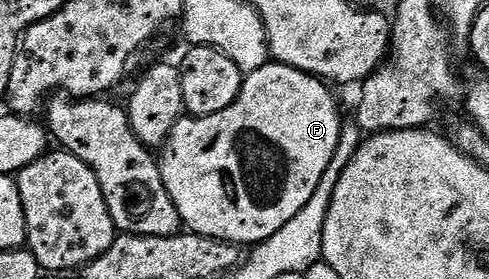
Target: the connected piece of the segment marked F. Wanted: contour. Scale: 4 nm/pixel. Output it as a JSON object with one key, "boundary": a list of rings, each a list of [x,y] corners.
{"boundary":[[[266,62],[259,70],[248,73],[242,79],[239,94],[235,98],[235,102],[231,102],[231,106],[227,106],[227,110],[219,110],[219,114],[210,116],[182,115],[175,122],[174,128],[159,152],[163,186],[167,186],[167,194],[171,194],[171,202],[175,202],[175,206],[179,210],[182,225],[190,233],[238,246],[259,245],[267,238],[271,238],[271,234],[275,234],[275,230],[283,230],[283,226],[287,226],[287,222],[291,222],[291,218],[295,218],[295,214],[299,214],[299,210],[303,210],[303,206],[307,206],[311,194],[315,194],[315,190],[319,190],[319,182],[323,178],[323,174],[327,174],[327,166],[331,166],[331,158],[335,158],[335,150],[341,141],[343,115],[341,116],[340,110],[337,109],[337,100],[329,93],[329,88],[330,85],[326,81],[312,76],[309,72],[292,68],[290,64]]]}

